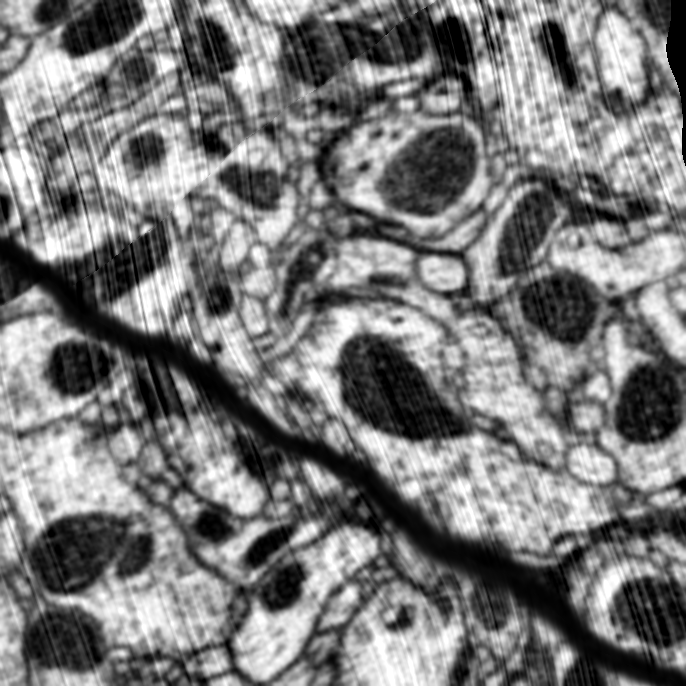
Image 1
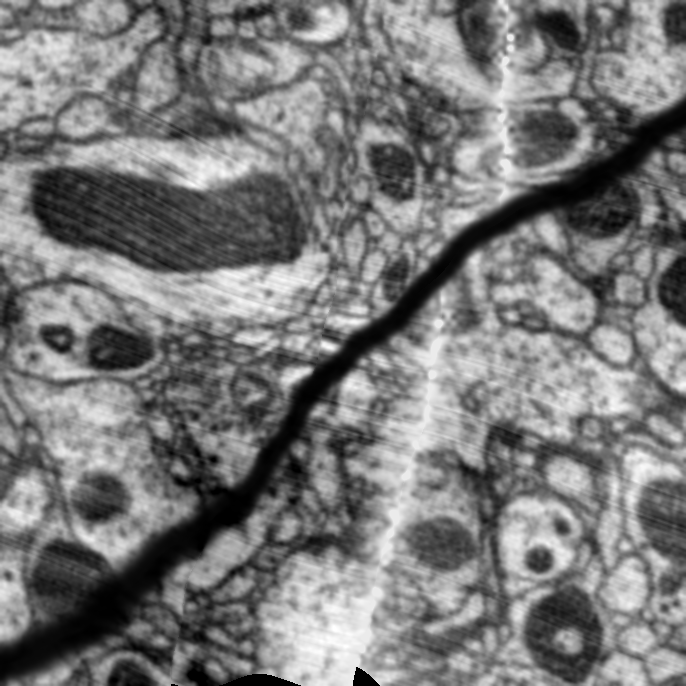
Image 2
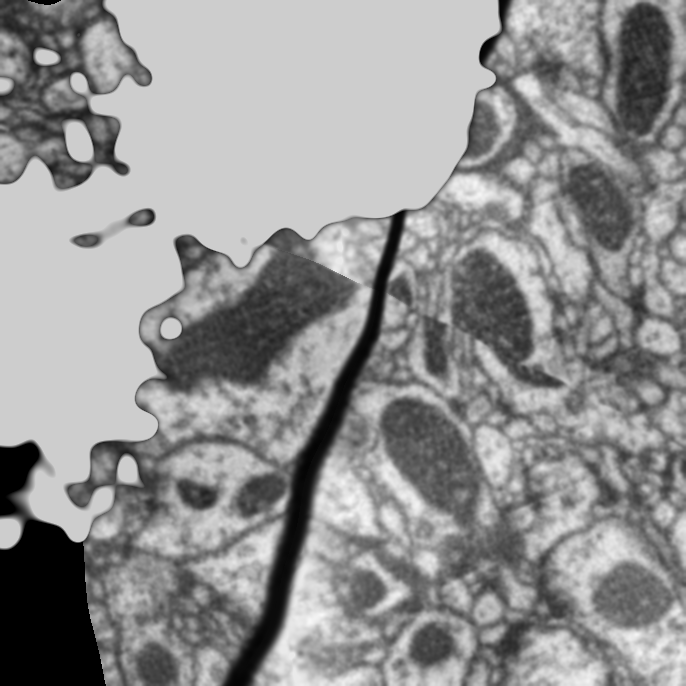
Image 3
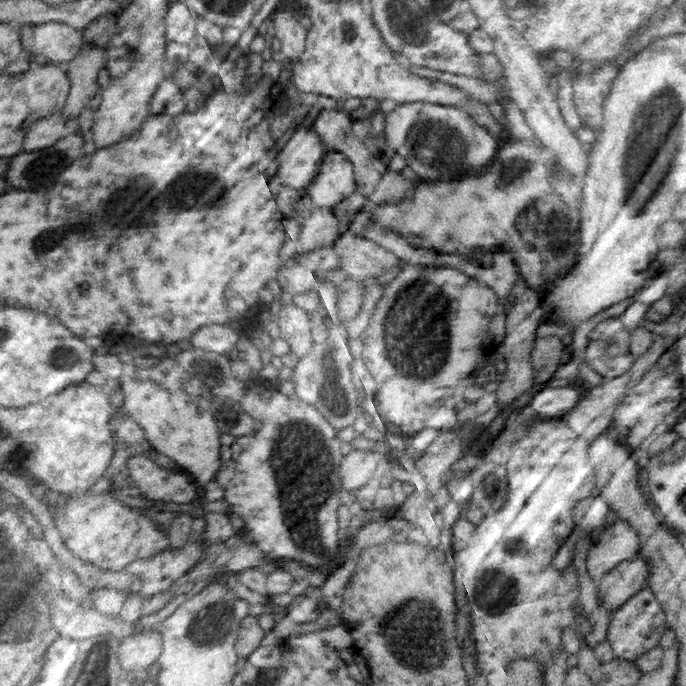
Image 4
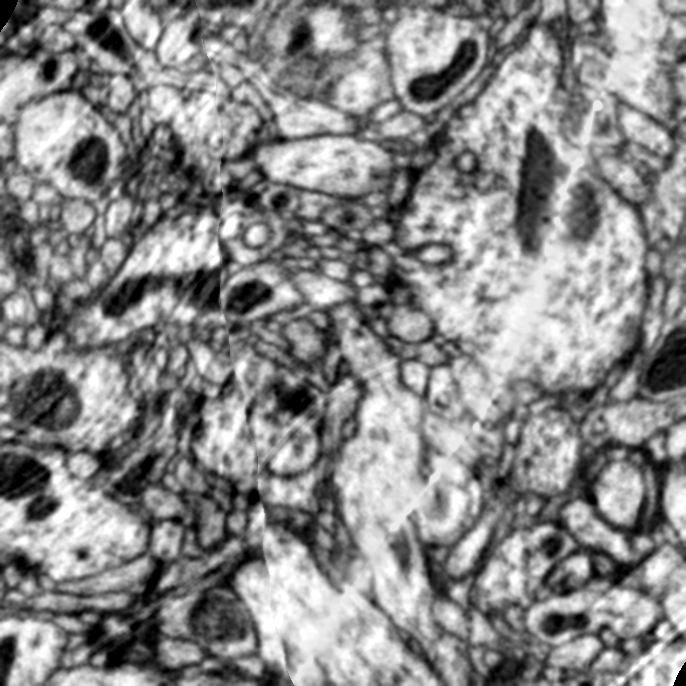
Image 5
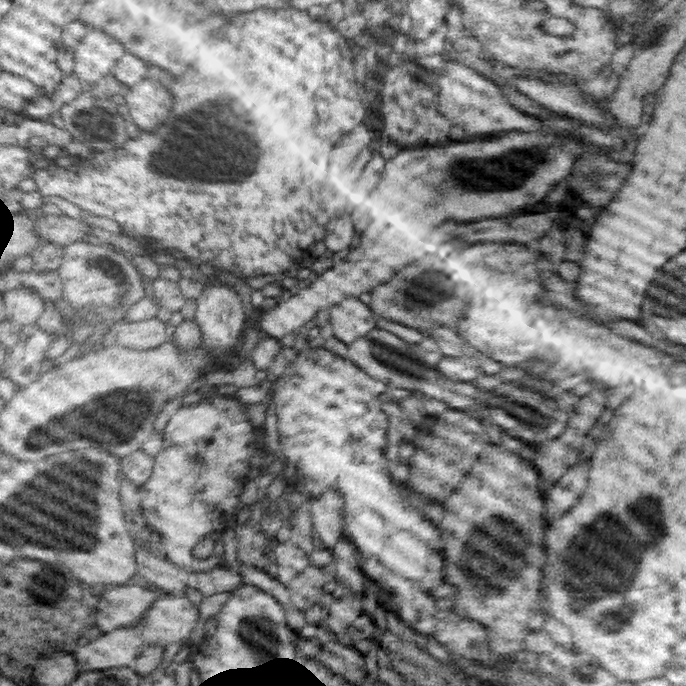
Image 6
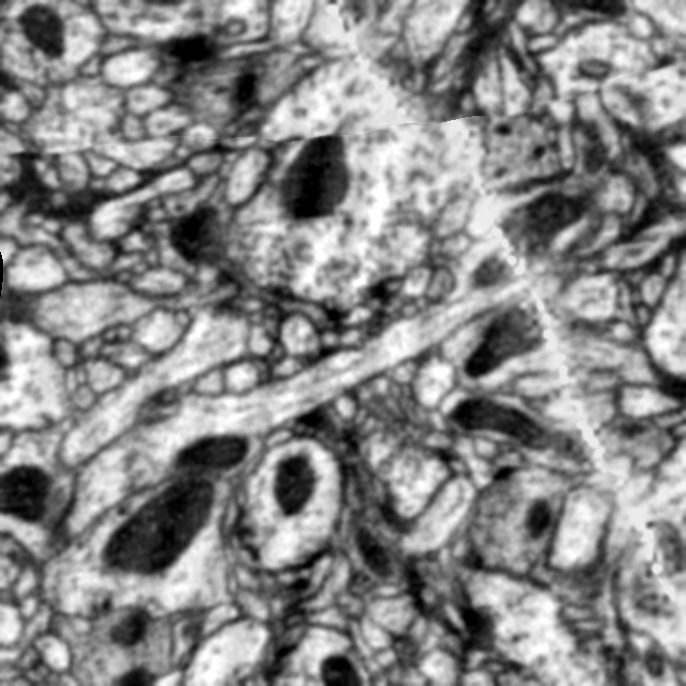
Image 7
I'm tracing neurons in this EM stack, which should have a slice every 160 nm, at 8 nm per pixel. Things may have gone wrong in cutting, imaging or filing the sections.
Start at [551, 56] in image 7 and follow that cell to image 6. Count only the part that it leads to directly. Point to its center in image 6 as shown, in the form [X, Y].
[494, 19]

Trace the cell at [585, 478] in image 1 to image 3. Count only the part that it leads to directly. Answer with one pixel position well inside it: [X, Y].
[659, 336]

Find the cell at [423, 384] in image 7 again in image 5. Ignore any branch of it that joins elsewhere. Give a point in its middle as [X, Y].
[319, 289]

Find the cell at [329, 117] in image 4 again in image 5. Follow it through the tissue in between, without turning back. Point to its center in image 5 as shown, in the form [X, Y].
[439, 431]

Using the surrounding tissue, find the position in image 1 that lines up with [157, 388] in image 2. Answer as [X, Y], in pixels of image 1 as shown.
[115, 413]

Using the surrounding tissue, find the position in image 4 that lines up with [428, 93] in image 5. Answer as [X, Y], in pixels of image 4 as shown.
[56, 350]

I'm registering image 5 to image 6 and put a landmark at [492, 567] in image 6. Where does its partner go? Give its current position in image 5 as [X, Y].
[42, 408]

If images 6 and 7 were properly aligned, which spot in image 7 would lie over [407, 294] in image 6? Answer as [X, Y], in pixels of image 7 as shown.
[496, 335]

